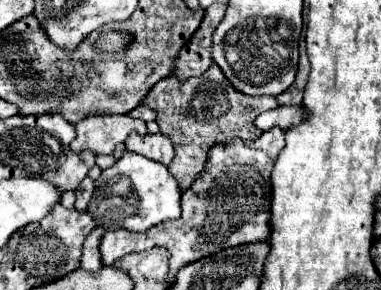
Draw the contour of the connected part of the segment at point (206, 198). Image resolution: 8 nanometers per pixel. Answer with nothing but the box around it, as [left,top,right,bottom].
[100,126,284,274]

